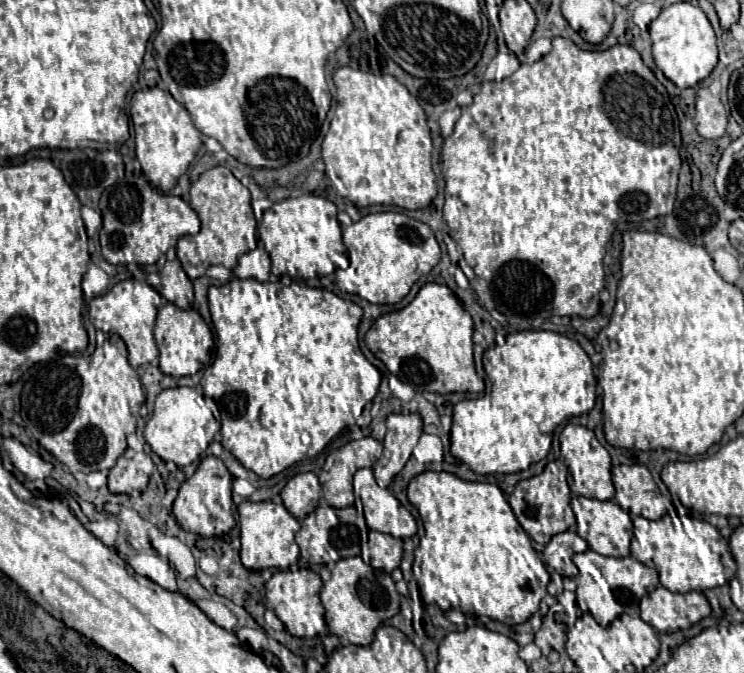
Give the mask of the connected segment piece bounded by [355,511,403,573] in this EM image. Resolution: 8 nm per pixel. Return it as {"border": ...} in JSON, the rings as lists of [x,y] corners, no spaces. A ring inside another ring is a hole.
{"border":[[[357,514],[356,524],[360,535],[368,535],[366,542],[361,542],[361,558],[362,560],[375,567],[375,569],[383,569],[387,573],[391,573],[393,569],[399,567],[401,557],[403,557],[403,543],[401,539],[395,539],[391,535],[379,533],[379,531],[370,530],[364,518],[359,518]]]}

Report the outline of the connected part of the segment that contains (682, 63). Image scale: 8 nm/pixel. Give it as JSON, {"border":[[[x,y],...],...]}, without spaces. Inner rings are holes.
{"border":[[[679,1],[663,7],[661,15],[649,25],[653,41],[653,58],[657,69],[673,81],[679,89],[695,87],[699,81],[709,77],[717,65],[717,39],[707,15],[693,3]]]}

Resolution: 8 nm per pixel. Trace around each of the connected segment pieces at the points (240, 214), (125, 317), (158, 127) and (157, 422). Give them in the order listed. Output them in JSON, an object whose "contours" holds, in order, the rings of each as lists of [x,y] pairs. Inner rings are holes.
{"contours":[[[[213,167],[205,171],[189,189],[189,203],[201,219],[201,231],[193,237],[181,237],[177,243],[177,259],[183,271],[197,279],[205,275],[207,267],[223,265],[225,269],[235,269],[237,259],[257,248],[257,221],[251,209],[251,195],[245,185],[227,169]]],[[[125,279],[117,283],[113,289],[109,289],[105,295],[99,295],[89,303],[89,317],[91,323],[103,333],[119,335],[127,345],[129,363],[133,367],[139,367],[159,357],[155,337],[153,337],[153,325],[159,307],[161,307],[161,295],[151,285],[141,283],[137,279]]],[[[153,87],[133,95],[131,121],[135,127],[135,153],[145,179],[159,191],[171,191],[201,147],[201,133],[195,129],[189,111],[177,103],[169,91]]],[[[175,387],[157,395],[153,417],[147,421],[143,435],[153,453],[157,453],[163,461],[173,461],[177,467],[187,467],[209,447],[220,429],[221,412],[213,399],[203,396],[193,387]]]]}

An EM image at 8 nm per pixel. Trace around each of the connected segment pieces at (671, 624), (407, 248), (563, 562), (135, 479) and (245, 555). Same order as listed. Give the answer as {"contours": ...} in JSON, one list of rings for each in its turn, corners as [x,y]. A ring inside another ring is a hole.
{"contours":[[[[659,585],[641,599],[641,619],[659,633],[675,633],[691,627],[687,617],[689,607],[709,607],[709,601],[702,592],[671,593]]],[[[397,211],[371,213],[343,229],[343,243],[349,251],[349,267],[335,271],[337,287],[355,293],[369,303],[399,303],[411,285],[439,263],[439,243],[433,231]]],[[[565,531],[555,535],[542,552],[542,560],[546,566],[551,567],[563,577],[577,575],[577,567],[571,563],[575,553],[587,551],[587,543],[573,531]]],[[[127,449],[109,469],[109,491],[111,493],[143,491],[154,469],[155,465],[149,454]]],[[[243,501],[237,506],[240,529],[240,558],[247,569],[263,571],[263,569],[287,569],[299,557],[299,547],[295,543],[295,533],[299,531],[297,519],[283,507],[271,501],[251,503]]]]}

